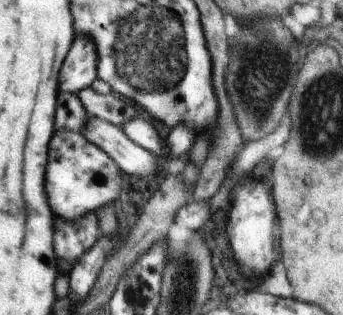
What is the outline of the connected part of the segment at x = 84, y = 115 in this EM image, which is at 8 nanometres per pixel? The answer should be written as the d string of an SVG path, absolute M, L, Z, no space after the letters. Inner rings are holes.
M61 92L57 98L57 130L73 131L81 133L89 114L75 93Z

